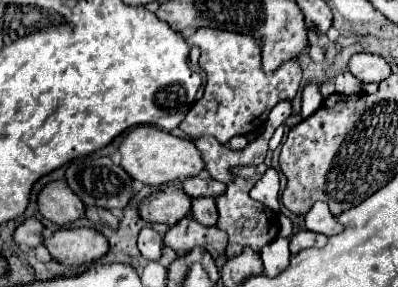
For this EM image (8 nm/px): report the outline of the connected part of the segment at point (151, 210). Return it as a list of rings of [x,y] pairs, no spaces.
[[[166,185],[140,201],[138,213],[148,223],[174,225],[174,221],[190,215],[190,201],[192,197],[186,197],[178,185]]]

